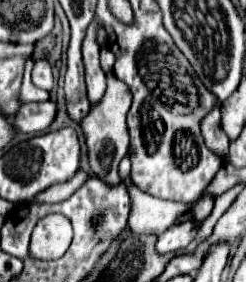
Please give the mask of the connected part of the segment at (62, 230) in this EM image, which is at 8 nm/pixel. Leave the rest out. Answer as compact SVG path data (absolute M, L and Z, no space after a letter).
M46 215L36 223L30 237L30 257L38 261L58 259L70 247L72 238L72 225L64 215Z

